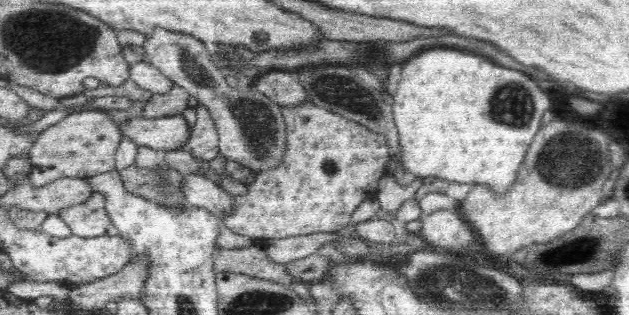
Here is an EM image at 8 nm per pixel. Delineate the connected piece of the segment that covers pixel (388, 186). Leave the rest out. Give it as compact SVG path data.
M387 172L377 185L376 200L379 202L380 209L375 217L382 217L383 212L387 212L387 215L397 212L403 203L414 197L423 184L422 178L415 178L409 185L403 187L396 182L394 174Z

